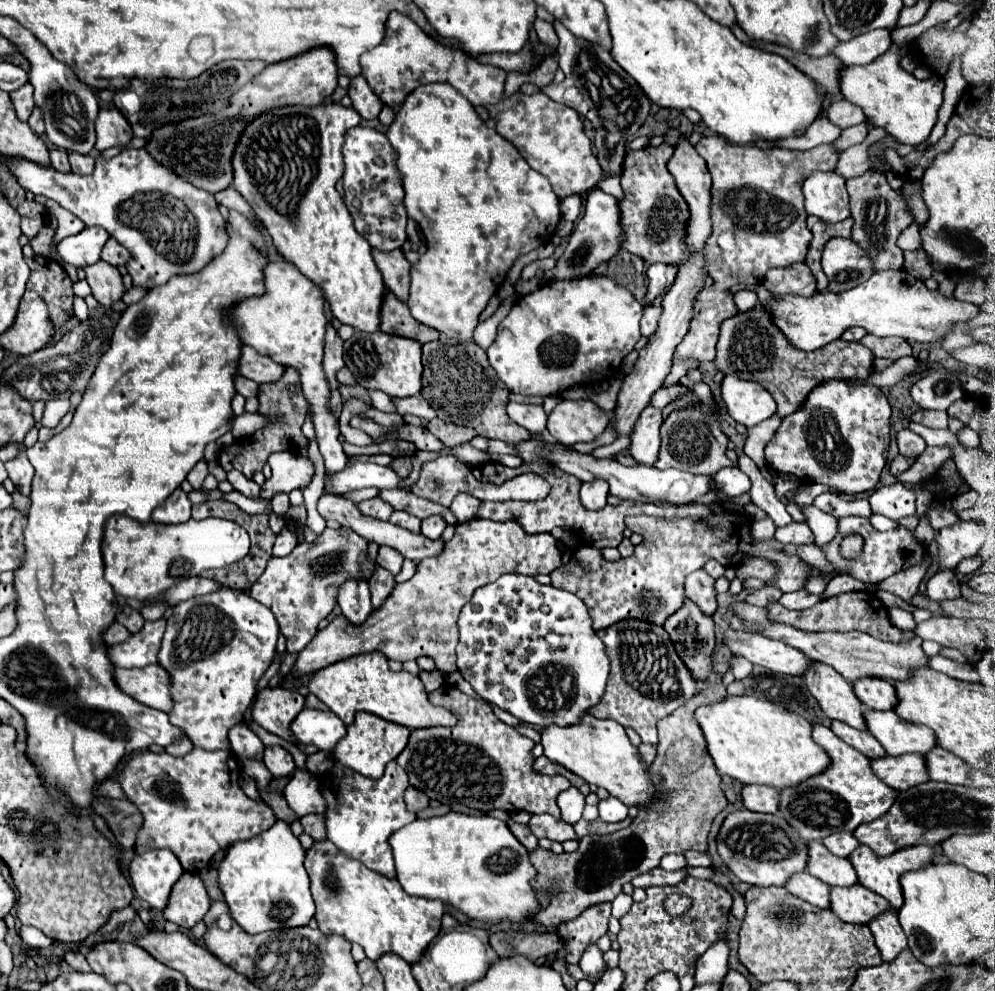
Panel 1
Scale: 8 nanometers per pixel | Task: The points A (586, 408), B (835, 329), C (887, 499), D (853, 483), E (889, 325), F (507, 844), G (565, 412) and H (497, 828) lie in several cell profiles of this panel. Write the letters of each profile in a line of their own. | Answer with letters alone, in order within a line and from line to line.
A G
B E
C
D
F H

